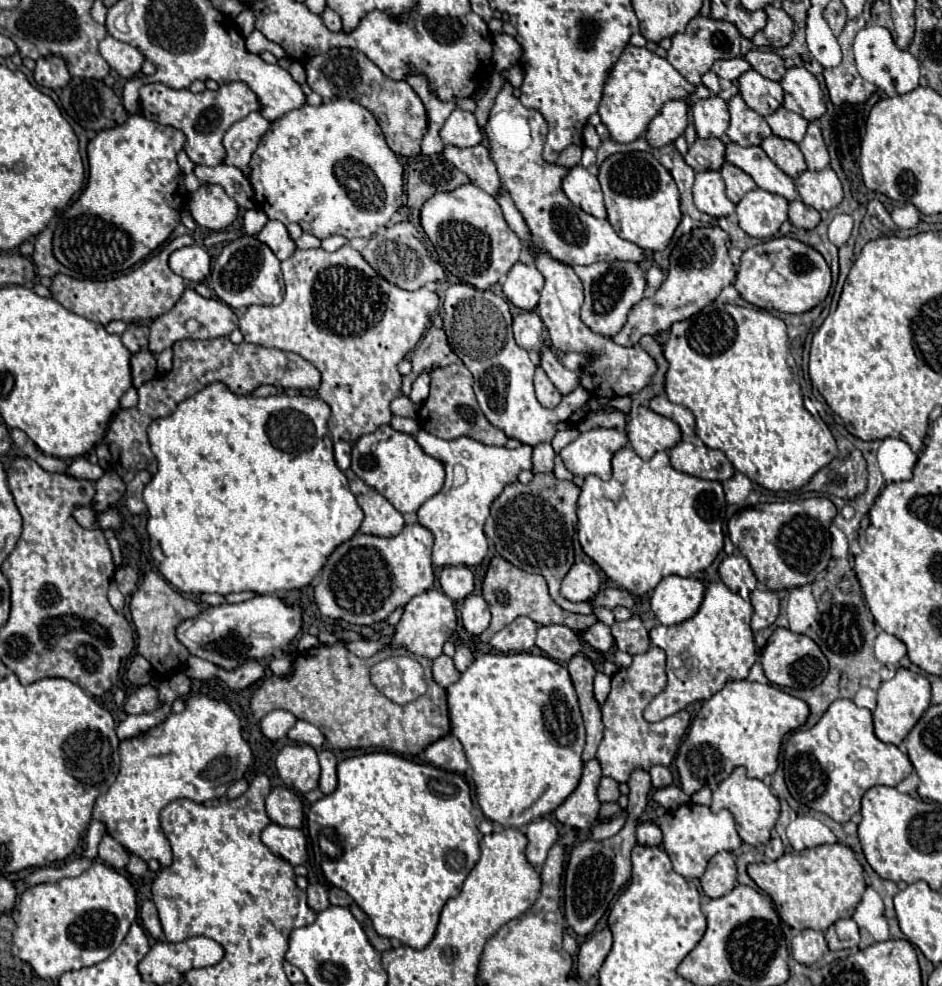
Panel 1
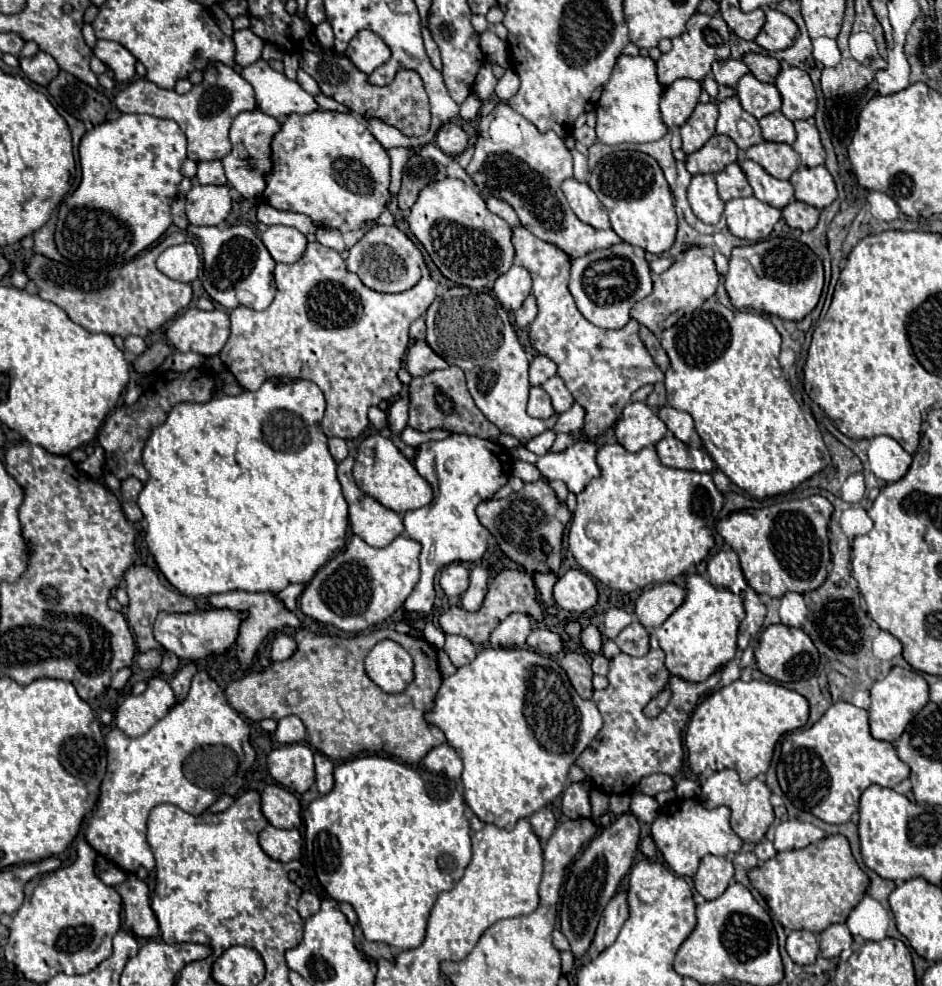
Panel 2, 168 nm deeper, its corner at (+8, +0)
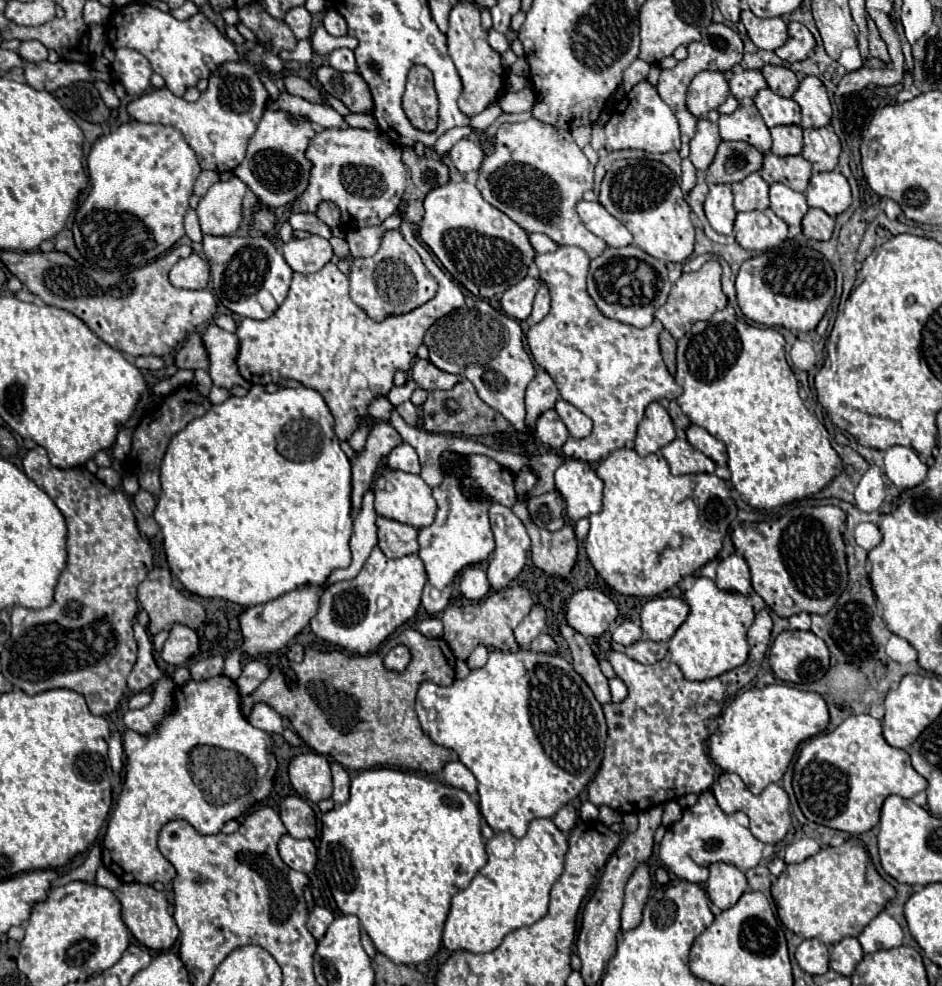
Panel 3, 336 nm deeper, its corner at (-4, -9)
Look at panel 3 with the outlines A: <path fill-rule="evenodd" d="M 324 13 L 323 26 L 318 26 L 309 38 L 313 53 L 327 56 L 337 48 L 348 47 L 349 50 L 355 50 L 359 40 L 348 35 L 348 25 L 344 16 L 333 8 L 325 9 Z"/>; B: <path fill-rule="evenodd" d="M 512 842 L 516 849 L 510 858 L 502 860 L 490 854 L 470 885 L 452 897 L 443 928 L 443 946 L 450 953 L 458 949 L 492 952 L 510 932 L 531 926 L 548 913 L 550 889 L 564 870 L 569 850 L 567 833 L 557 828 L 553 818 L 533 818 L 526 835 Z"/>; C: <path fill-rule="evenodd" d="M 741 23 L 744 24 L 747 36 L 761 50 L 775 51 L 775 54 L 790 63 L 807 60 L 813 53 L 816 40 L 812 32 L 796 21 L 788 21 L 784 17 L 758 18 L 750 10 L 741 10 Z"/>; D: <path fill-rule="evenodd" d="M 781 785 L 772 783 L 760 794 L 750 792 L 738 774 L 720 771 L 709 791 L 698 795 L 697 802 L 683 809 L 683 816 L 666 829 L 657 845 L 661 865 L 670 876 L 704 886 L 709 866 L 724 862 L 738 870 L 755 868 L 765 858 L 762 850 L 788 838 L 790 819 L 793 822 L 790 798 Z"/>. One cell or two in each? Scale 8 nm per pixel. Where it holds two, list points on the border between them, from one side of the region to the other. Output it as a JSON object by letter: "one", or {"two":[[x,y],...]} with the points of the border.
{"A":{"two":[[322,27],[335,36],[345,37],[347,34]]},"B":"one","C":{"two":[[788,21],[786,23],[787,38],[784,43],[774,50]]},"D":{"two":[[711,790],[718,805],[725,812],[740,810],[747,817],[751,832],[767,846]]}}

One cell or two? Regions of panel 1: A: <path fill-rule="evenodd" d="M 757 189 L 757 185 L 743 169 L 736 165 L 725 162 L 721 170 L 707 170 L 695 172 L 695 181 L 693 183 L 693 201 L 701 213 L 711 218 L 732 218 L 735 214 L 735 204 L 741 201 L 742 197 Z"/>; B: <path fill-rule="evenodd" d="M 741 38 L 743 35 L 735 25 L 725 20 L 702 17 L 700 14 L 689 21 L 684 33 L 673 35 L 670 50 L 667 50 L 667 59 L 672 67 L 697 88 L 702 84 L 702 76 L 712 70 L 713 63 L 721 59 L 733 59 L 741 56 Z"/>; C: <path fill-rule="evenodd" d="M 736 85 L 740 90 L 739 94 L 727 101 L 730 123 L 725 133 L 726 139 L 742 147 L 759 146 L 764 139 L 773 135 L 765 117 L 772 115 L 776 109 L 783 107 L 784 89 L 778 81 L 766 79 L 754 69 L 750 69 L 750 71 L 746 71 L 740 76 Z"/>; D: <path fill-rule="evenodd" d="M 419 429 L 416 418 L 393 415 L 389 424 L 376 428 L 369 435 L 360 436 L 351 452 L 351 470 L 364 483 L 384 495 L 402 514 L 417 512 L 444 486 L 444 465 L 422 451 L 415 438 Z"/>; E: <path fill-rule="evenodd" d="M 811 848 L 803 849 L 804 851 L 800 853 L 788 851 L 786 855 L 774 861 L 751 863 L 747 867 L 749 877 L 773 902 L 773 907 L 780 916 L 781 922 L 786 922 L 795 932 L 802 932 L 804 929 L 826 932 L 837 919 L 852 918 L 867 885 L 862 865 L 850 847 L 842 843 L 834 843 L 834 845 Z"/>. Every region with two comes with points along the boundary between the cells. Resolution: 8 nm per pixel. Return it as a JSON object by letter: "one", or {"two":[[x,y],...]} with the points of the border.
{"A":{"two":[[721,170],[720,174],[724,182],[725,194],[735,203]]},"B":"one","C":{"two":[[739,93],[741,98],[764,118]]},"D":{"two":[[388,424],[396,430],[414,436]]},"E":"one"}

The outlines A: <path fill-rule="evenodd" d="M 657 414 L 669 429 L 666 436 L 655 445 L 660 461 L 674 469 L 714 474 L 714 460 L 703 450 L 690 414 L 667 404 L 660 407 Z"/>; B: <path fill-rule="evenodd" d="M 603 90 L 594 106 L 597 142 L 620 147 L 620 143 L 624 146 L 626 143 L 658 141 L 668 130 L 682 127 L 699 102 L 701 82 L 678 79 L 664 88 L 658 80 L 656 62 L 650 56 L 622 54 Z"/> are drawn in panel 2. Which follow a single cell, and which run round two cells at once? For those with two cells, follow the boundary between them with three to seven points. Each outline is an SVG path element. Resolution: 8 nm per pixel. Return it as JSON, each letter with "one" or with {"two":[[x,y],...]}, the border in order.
{"A":{"two":[[669,432],[690,446],[702,448]]},"B":{"two":[[665,88],[658,101],[658,107],[661,120],[669,129]]}}

